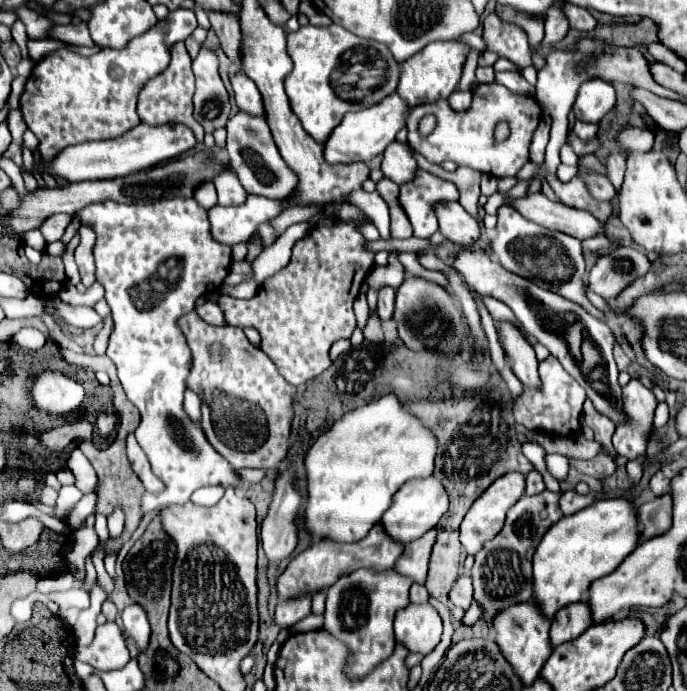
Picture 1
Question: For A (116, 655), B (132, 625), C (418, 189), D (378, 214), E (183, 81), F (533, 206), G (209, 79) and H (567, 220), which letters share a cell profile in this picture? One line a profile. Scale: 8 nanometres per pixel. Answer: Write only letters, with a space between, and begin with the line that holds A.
A
B
C
D
E
F H
G

